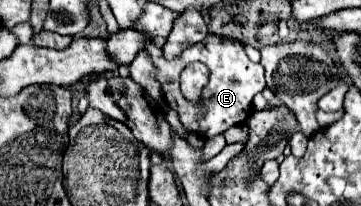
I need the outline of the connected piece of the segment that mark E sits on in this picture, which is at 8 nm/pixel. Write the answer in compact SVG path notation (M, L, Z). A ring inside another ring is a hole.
M210 33L210 35L206 35L204 41L188 47L182 53L182 57L178 57L174 61L164 61L160 57L158 47L152 45L152 43L148 43L144 49L148 49L154 65L158 67L158 81L162 83L162 91L164 91L164 99L166 99L168 107L178 111L180 121L184 123L186 129L196 131L204 139L210 139L210 137L230 129L232 125L244 123L248 119L250 111L252 111L252 97L266 87L262 65L252 63L248 59L248 55L244 51L244 43L238 41L238 39L220 37L220 35ZM194 61L202 61L210 69L210 81L203 91L206 105L200 109L192 107L180 93L180 73L184 71L186 65L190 65Z

